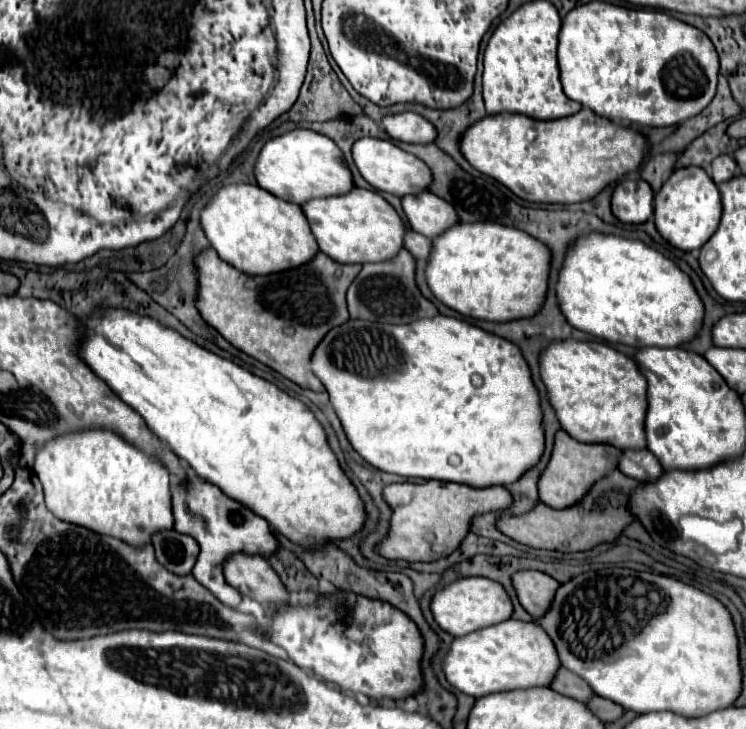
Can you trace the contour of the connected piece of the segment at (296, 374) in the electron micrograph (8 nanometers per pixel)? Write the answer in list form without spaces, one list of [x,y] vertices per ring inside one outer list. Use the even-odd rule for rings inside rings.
[[[208,249],[196,261],[198,265],[198,307],[202,317],[218,329],[236,349],[278,371],[282,377],[312,391],[324,391],[320,379],[310,371],[310,359],[324,335],[346,323],[346,289],[362,269],[360,265],[342,265],[324,253],[310,263],[276,275],[252,277],[222,261],[214,249]],[[238,277],[238,285],[236,285]]]

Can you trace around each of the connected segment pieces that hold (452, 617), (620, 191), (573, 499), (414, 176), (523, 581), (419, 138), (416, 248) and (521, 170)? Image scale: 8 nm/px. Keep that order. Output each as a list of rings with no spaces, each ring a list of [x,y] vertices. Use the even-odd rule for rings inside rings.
[[[464,577],[448,585],[446,589],[438,591],[432,599],[432,613],[436,623],[454,637],[468,635],[472,631],[502,623],[512,617],[512,601],[506,589],[486,577]]]
[[[622,179],[612,193],[612,215],[622,223],[644,223],[652,215],[654,193],[644,179]]]
[[[558,431],[550,463],[538,481],[540,501],[554,509],[572,507],[574,503],[578,503],[578,499],[582,499],[582,495],[586,495],[592,489],[596,481],[600,481],[602,477],[608,475],[608,471],[614,471],[618,467],[620,455],[622,451],[612,445],[580,443],[574,437],[570,437],[566,431]]]
[[[364,137],[358,139],[352,147],[352,155],[354,155],[354,163],[360,169],[362,177],[378,191],[384,193],[392,193],[396,197],[404,197],[404,195],[418,195],[422,191],[426,191],[432,183],[432,171],[426,163],[422,163],[418,157],[402,151],[400,147],[396,147],[390,141],[382,141],[382,139],[372,139],[372,137]]]
[[[518,571],[512,577],[512,581],[520,603],[534,619],[540,619],[542,615],[546,615],[556,595],[556,589],[560,587],[556,579],[540,571]]]
[[[412,111],[384,117],[382,125],[392,139],[398,139],[404,143],[428,145],[428,143],[434,143],[436,135],[438,135],[436,127],[430,121],[422,119],[420,115],[416,115]]]
[[[406,231],[406,237],[404,237],[404,247],[416,257],[416,259],[428,259],[430,257],[430,251],[432,251],[432,239],[416,233],[416,231]]]
[[[580,109],[578,113],[554,121],[534,121],[526,115],[500,113],[490,115],[470,127],[462,137],[462,153],[478,171],[494,177],[506,185],[514,195],[532,203],[562,203],[572,205],[596,197],[604,187],[616,183],[620,177],[636,171],[644,157],[648,155],[648,141],[642,133],[620,123],[612,123],[606,117],[596,115],[590,109]]]

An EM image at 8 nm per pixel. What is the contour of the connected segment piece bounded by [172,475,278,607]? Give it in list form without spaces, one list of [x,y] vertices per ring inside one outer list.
[[[190,475],[190,485],[182,485],[180,481],[172,481],[172,505],[174,505],[174,519],[176,519],[176,531],[182,535],[190,535],[200,545],[200,557],[194,565],[194,577],[198,583],[202,583],[218,601],[226,603],[228,607],[238,607],[242,597],[238,597],[238,591],[230,587],[224,581],[222,575],[222,563],[230,559],[234,553],[246,553],[246,555],[262,555],[270,557],[278,549],[278,539],[270,531],[270,525],[266,519],[258,517],[244,505],[236,503],[234,499],[226,497],[216,485],[206,483],[198,479],[196,475]]]

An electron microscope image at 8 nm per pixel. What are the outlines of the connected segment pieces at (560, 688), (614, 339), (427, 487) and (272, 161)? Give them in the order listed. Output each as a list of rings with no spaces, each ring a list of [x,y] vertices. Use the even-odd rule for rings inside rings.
[[[560,669],[554,683],[550,685],[554,691],[566,695],[566,697],[572,697],[576,701],[582,701],[582,703],[588,703],[592,697],[594,697],[594,691],[592,687],[578,675],[574,675],[572,671],[568,669]]]
[[[590,233],[580,237],[568,251],[558,277],[558,301],[568,323],[580,331],[600,337],[608,343],[630,347],[680,347],[692,341],[704,323],[704,303],[694,289],[690,277],[678,265],[642,241],[616,235]]]
[[[426,481],[422,485],[402,483],[384,487],[384,497],[392,505],[394,515],[390,521],[390,533],[380,543],[378,553],[386,559],[416,561],[438,561],[454,553],[470,531],[472,519],[488,511],[508,509],[512,505],[512,495],[506,487],[486,487],[474,489],[468,485],[446,483],[446,481]]]
[[[294,129],[270,139],[258,155],[254,173],[260,187],[296,205],[304,205],[318,197],[346,195],[346,191],[354,189],[352,173],[346,167],[338,145],[330,137],[310,129]]]

